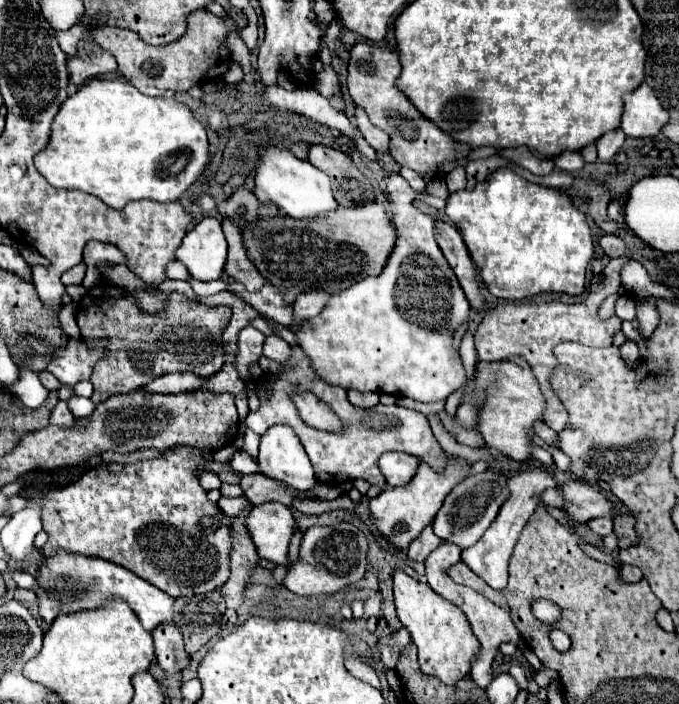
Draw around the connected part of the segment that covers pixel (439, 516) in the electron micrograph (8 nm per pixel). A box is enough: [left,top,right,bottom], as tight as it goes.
[432,471,508,549]

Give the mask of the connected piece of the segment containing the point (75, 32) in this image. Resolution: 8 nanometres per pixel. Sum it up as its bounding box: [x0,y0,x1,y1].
[56,25,92,55]

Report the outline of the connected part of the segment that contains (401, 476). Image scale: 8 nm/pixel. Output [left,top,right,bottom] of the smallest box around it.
[378,453,418,487]

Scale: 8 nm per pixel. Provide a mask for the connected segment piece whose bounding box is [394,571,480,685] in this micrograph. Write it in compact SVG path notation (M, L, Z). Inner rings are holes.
M402 571L394 573L394 603L400 623L408 629L418 647L418 663L422 673L434 675L446 685L454 685L468 677L472 661L478 657L480 643L468 627L468 619L460 615L460 609L452 607L452 603L440 599L440 595L436 595L428 585L408 577Z

